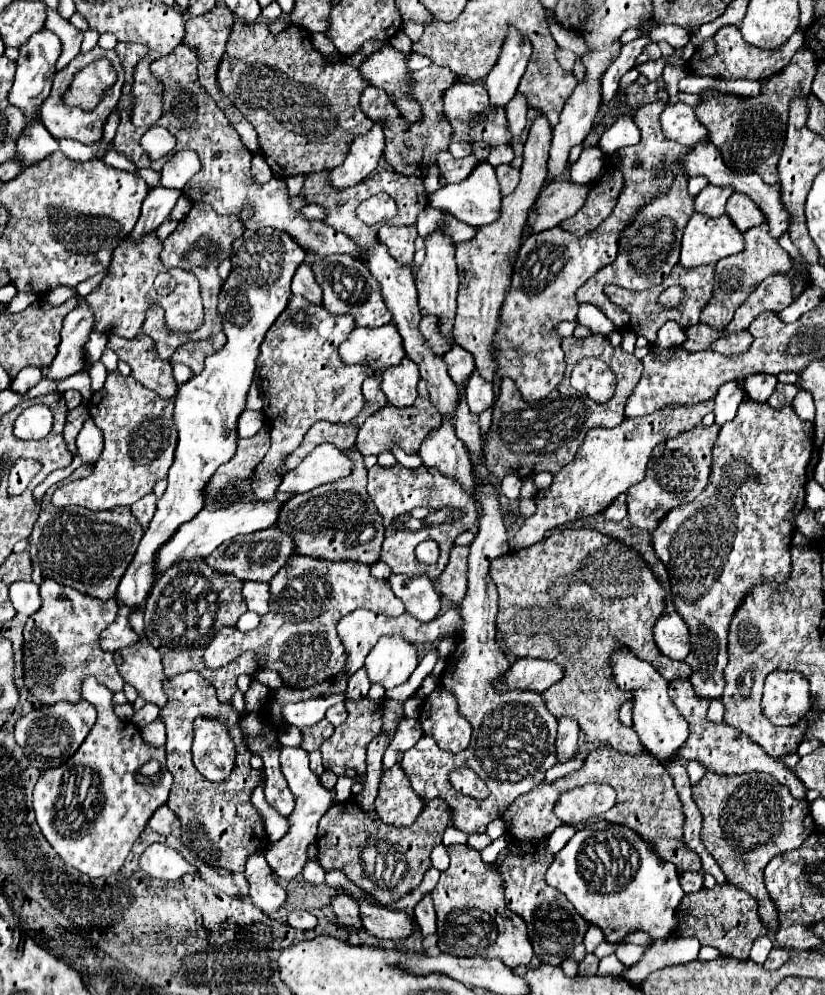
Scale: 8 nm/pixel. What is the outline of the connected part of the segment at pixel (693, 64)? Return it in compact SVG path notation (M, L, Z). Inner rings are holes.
M727 25L727 27L721 27L715 35L715 55L709 57L709 59L701 59L699 51L693 55L693 59L689 61L689 71L695 73L695 75L709 75L709 77L719 77L719 79L769 79L771 75L779 73L789 61L791 57L797 53L797 49L803 45L803 33L801 31L795 31L781 47L777 49L771 49L771 51L765 51L765 49L755 49L755 45L749 45L743 41L741 33L737 27L733 25Z

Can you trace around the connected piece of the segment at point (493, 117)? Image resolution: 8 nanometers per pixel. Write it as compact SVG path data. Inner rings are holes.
M455 81L449 89L443 91L443 107L445 107L445 119L453 127L451 143L461 143L461 141L477 143L477 141L483 141L491 147L509 143L511 133L507 133L507 127L505 127L505 109L493 109L483 83Z

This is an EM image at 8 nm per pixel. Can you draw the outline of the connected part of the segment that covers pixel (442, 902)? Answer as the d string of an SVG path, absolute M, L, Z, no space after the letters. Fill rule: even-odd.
M449 845L449 869L441 873L437 887L431 891L437 911L439 949L459 957L497 957L507 967L527 965L533 957L525 921L505 905L505 883L497 863L485 863L469 845ZM475 929L481 933L481 945L475 945Z

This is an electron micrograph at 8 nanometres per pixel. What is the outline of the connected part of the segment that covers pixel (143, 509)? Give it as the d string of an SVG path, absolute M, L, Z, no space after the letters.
M149 493L147 497L143 497L143 499L139 499L137 503L131 505L131 513L133 513L133 517L139 521L139 525L141 525L143 529L147 529L149 521L151 521L153 515L155 515L155 503L157 503L155 495Z

